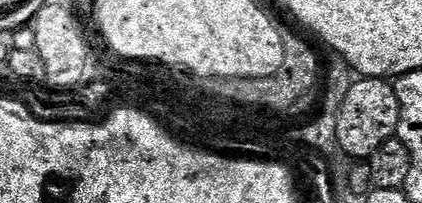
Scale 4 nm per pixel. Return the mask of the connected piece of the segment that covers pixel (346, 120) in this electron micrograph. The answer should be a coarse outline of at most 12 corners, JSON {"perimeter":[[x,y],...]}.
{"perimeter":[[389,79],[353,81],[338,116],[344,155],[366,162],[395,139]]}

